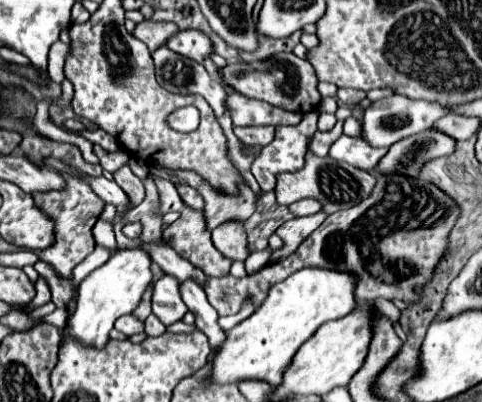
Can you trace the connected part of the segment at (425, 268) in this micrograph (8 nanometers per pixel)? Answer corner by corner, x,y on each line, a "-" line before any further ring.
399,173
377,175
377,183
365,201
329,215
287,259
269,263
251,277
209,277
205,287
207,301
219,315
235,315
247,295
251,295
253,305
259,307
271,285
287,279
303,267
319,265
357,273
357,301
373,301
381,297
387,301
399,299
403,303
419,303
423,287
433,279
433,271
447,251
447,233
457,219
459,205
429,181
421,177
399,177

